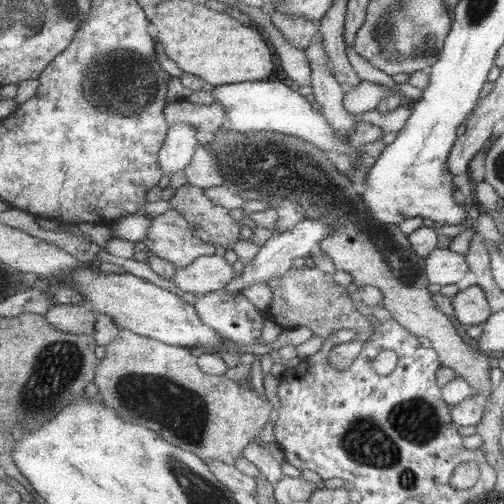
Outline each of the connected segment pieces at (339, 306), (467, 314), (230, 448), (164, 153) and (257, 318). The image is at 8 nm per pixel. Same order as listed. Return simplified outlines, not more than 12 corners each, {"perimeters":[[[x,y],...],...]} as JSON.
{"perimeters":[[[315,267],[267,282],[267,316],[323,342],[341,328],[359,340],[333,350],[351,366],[373,338],[347,290]],[[477,284],[453,299],[464,327],[483,326],[494,313],[486,291]],[[121,330],[94,384],[123,420],[235,465],[265,395]],[[186,122],[170,127],[159,154],[164,174],[191,164],[197,129]],[[242,293],[197,297],[207,326],[238,346],[255,346],[265,317]]]}

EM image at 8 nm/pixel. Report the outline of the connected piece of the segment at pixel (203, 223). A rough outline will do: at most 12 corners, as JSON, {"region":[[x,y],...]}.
{"region":[[189,182],[169,200],[193,232],[230,248],[241,226]]}

